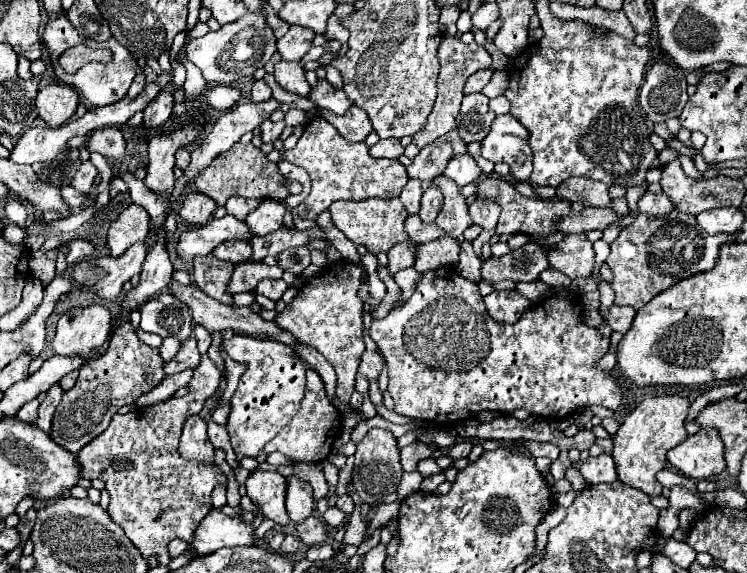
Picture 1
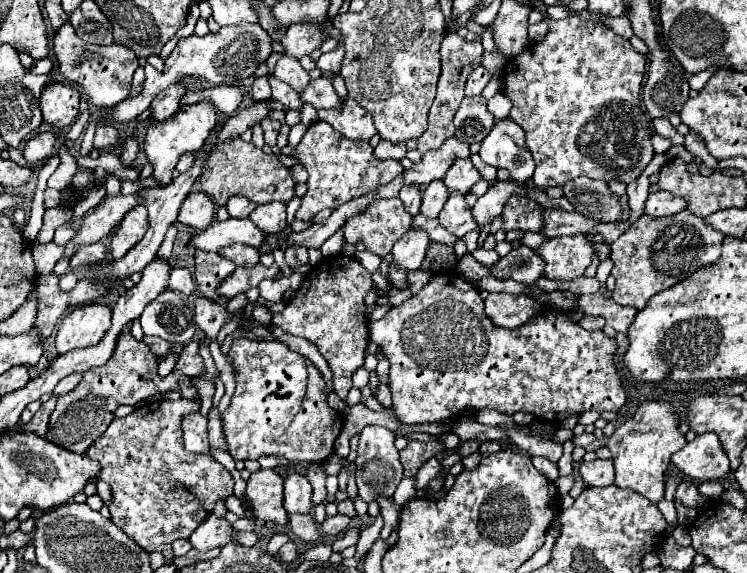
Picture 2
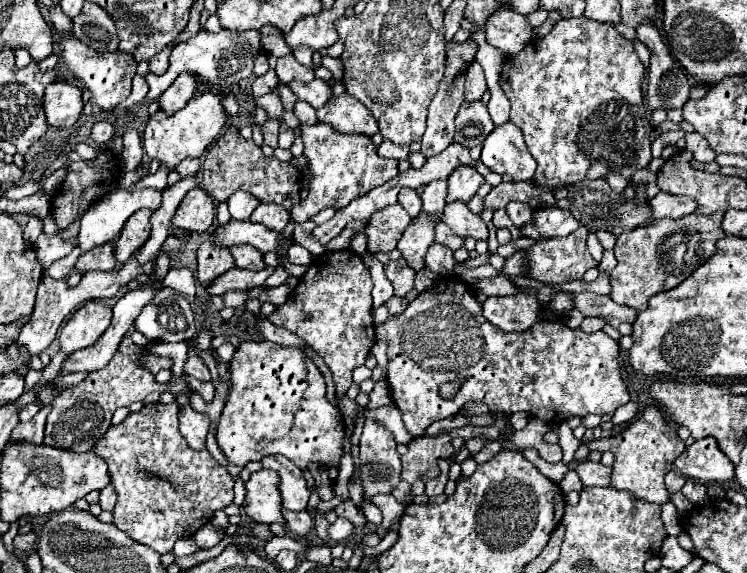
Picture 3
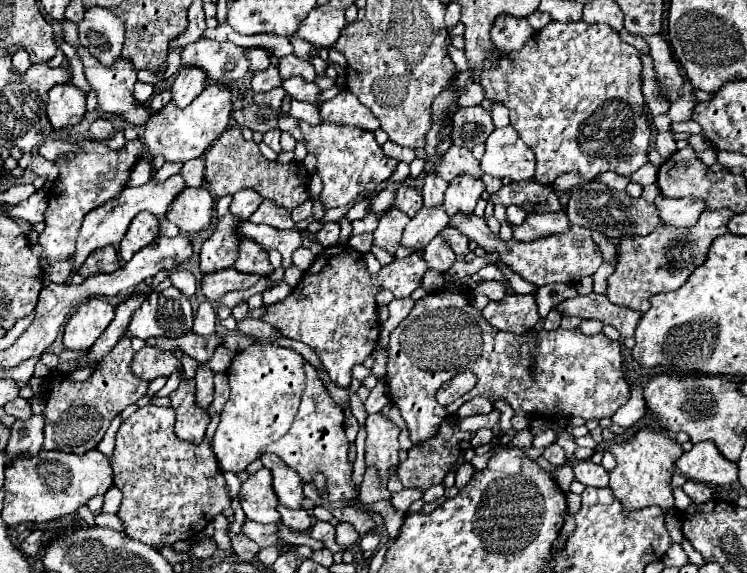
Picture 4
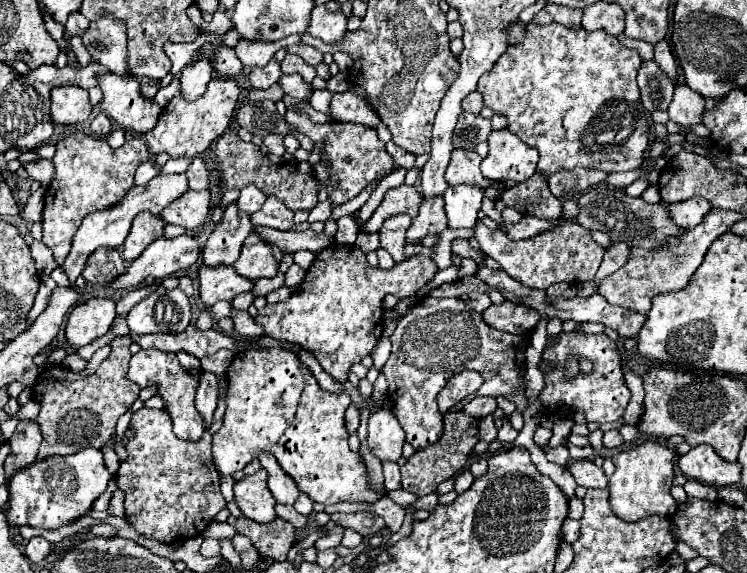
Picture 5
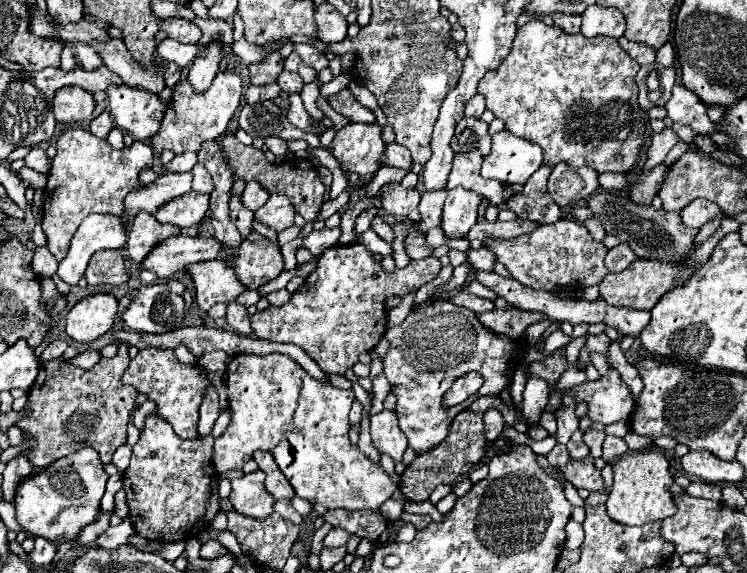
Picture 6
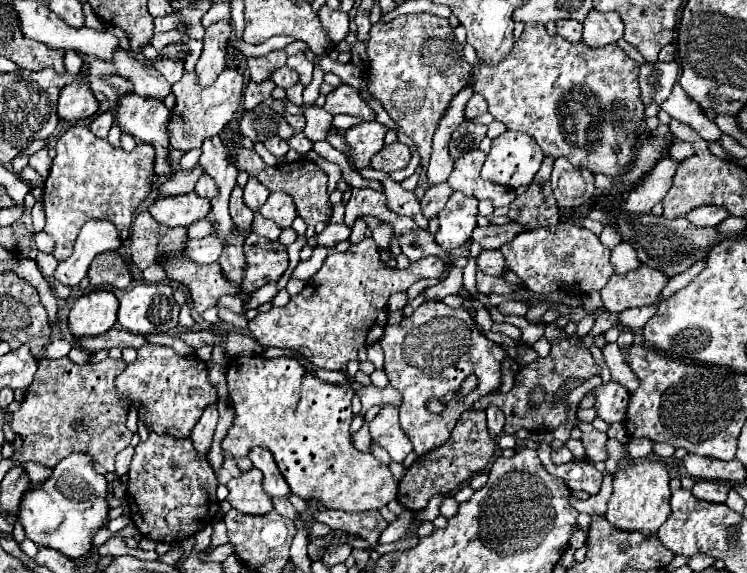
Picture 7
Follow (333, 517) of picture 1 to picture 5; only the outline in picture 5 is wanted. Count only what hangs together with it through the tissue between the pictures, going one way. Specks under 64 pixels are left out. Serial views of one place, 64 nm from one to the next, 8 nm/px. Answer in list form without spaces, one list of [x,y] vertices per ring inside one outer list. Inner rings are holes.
[[[346,528],[344,530],[344,534],[342,534],[342,546],[346,546],[346,548],[354,548],[354,546],[358,546],[362,542],[362,536],[356,532],[356,530],[350,530],[350,528]]]

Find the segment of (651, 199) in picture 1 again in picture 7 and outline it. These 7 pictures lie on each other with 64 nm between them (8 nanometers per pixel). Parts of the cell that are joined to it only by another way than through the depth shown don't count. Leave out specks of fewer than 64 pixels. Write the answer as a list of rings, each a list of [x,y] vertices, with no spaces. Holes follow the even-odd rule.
[[[700,206],[700,208],[694,208],[692,212],[688,212],[686,220],[690,220],[694,226],[716,226],[720,224],[724,218],[728,218],[730,214],[720,208],[720,206]]]

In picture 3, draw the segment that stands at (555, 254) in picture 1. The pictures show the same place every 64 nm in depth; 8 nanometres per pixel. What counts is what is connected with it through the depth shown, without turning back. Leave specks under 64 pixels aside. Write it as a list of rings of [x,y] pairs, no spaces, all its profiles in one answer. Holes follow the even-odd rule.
[[[578,228],[566,238],[538,240],[532,248],[526,248],[526,254],[530,260],[530,278],[536,278],[540,282],[552,282],[552,284],[580,280],[588,268],[596,266],[594,258],[588,252],[586,236],[588,236],[588,228]]]

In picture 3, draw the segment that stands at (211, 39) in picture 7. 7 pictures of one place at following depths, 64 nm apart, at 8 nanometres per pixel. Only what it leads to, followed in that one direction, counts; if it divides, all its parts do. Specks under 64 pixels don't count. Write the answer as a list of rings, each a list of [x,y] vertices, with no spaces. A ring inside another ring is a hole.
[[[184,72],[172,82],[172,86],[156,102],[162,112],[176,112],[186,106],[186,102],[192,98],[194,92],[196,92],[196,78]]]

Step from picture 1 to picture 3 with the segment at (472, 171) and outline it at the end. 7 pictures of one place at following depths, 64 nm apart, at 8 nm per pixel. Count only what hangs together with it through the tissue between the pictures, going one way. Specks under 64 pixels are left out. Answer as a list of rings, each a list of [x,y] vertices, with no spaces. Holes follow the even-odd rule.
[[[468,166],[456,168],[456,172],[452,172],[452,176],[448,178],[446,202],[452,202],[452,200],[468,202],[476,194],[476,190],[482,182],[484,182],[484,178],[482,178],[482,174],[476,172],[476,168],[468,168]]]

